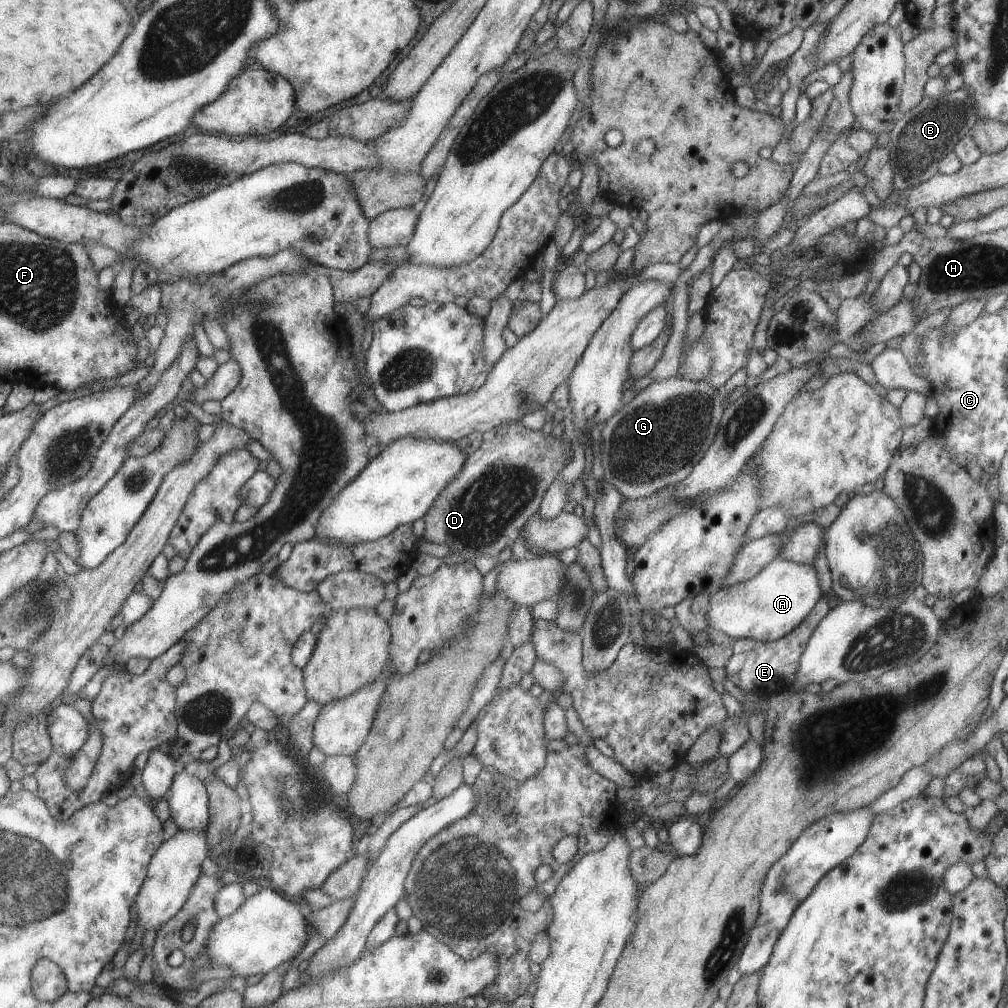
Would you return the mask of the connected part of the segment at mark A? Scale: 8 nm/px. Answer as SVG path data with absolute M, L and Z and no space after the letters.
M775 558L767 562L753 578L721 587L710 596L709 610L705 614L707 627L734 640L737 638L753 638L757 642L777 640L803 622L822 594L812 564L797 564Z

